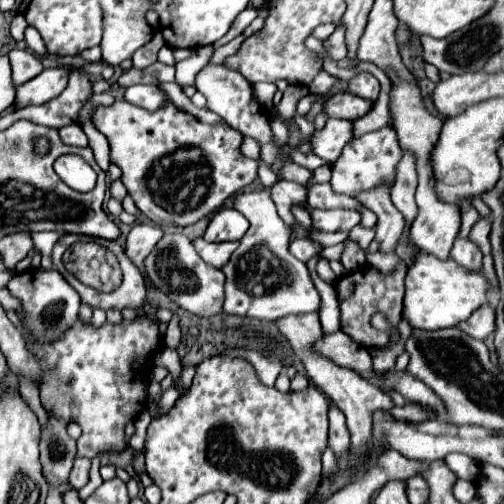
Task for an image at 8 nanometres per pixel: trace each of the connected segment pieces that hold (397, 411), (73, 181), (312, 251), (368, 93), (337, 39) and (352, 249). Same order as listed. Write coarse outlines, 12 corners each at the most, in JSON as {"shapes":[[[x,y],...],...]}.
{"shapes":[[[406,404],[394,406],[390,414],[396,420],[408,420],[412,424],[430,418],[420,406]],[[60,156],[54,170],[72,190],[88,190],[88,164],[78,156]],[[310,238],[290,240],[288,250],[300,262],[320,254],[320,246]],[[370,72],[348,80],[346,92],[376,100],[380,83]],[[336,28],[324,42],[334,60],[348,56],[344,28]],[[348,240],[340,258],[344,270],[360,268],[364,252],[356,242]]]}

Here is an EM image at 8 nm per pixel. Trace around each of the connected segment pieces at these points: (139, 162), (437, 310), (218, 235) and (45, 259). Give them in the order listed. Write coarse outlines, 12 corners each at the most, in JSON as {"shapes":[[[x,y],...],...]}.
{"shapes":[[[96,106],[136,208],[188,226],[256,180],[242,134]],[[416,258],[402,318],[452,328],[488,302],[488,280],[452,258]],[[234,208],[218,210],[206,242],[240,240],[248,220]],[[32,232],[34,248],[42,254],[41,267],[52,268],[50,252],[60,232]]]}

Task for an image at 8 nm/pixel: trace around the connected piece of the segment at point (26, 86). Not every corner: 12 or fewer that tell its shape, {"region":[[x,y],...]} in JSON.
{"region":[[68,68],[42,70],[16,86],[14,108],[44,104],[68,82]]}

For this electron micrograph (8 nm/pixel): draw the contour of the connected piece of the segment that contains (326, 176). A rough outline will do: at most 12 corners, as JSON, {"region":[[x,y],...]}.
{"region":[[324,165],[313,171],[306,185],[309,189],[316,183],[327,183],[331,179],[331,167]]}

